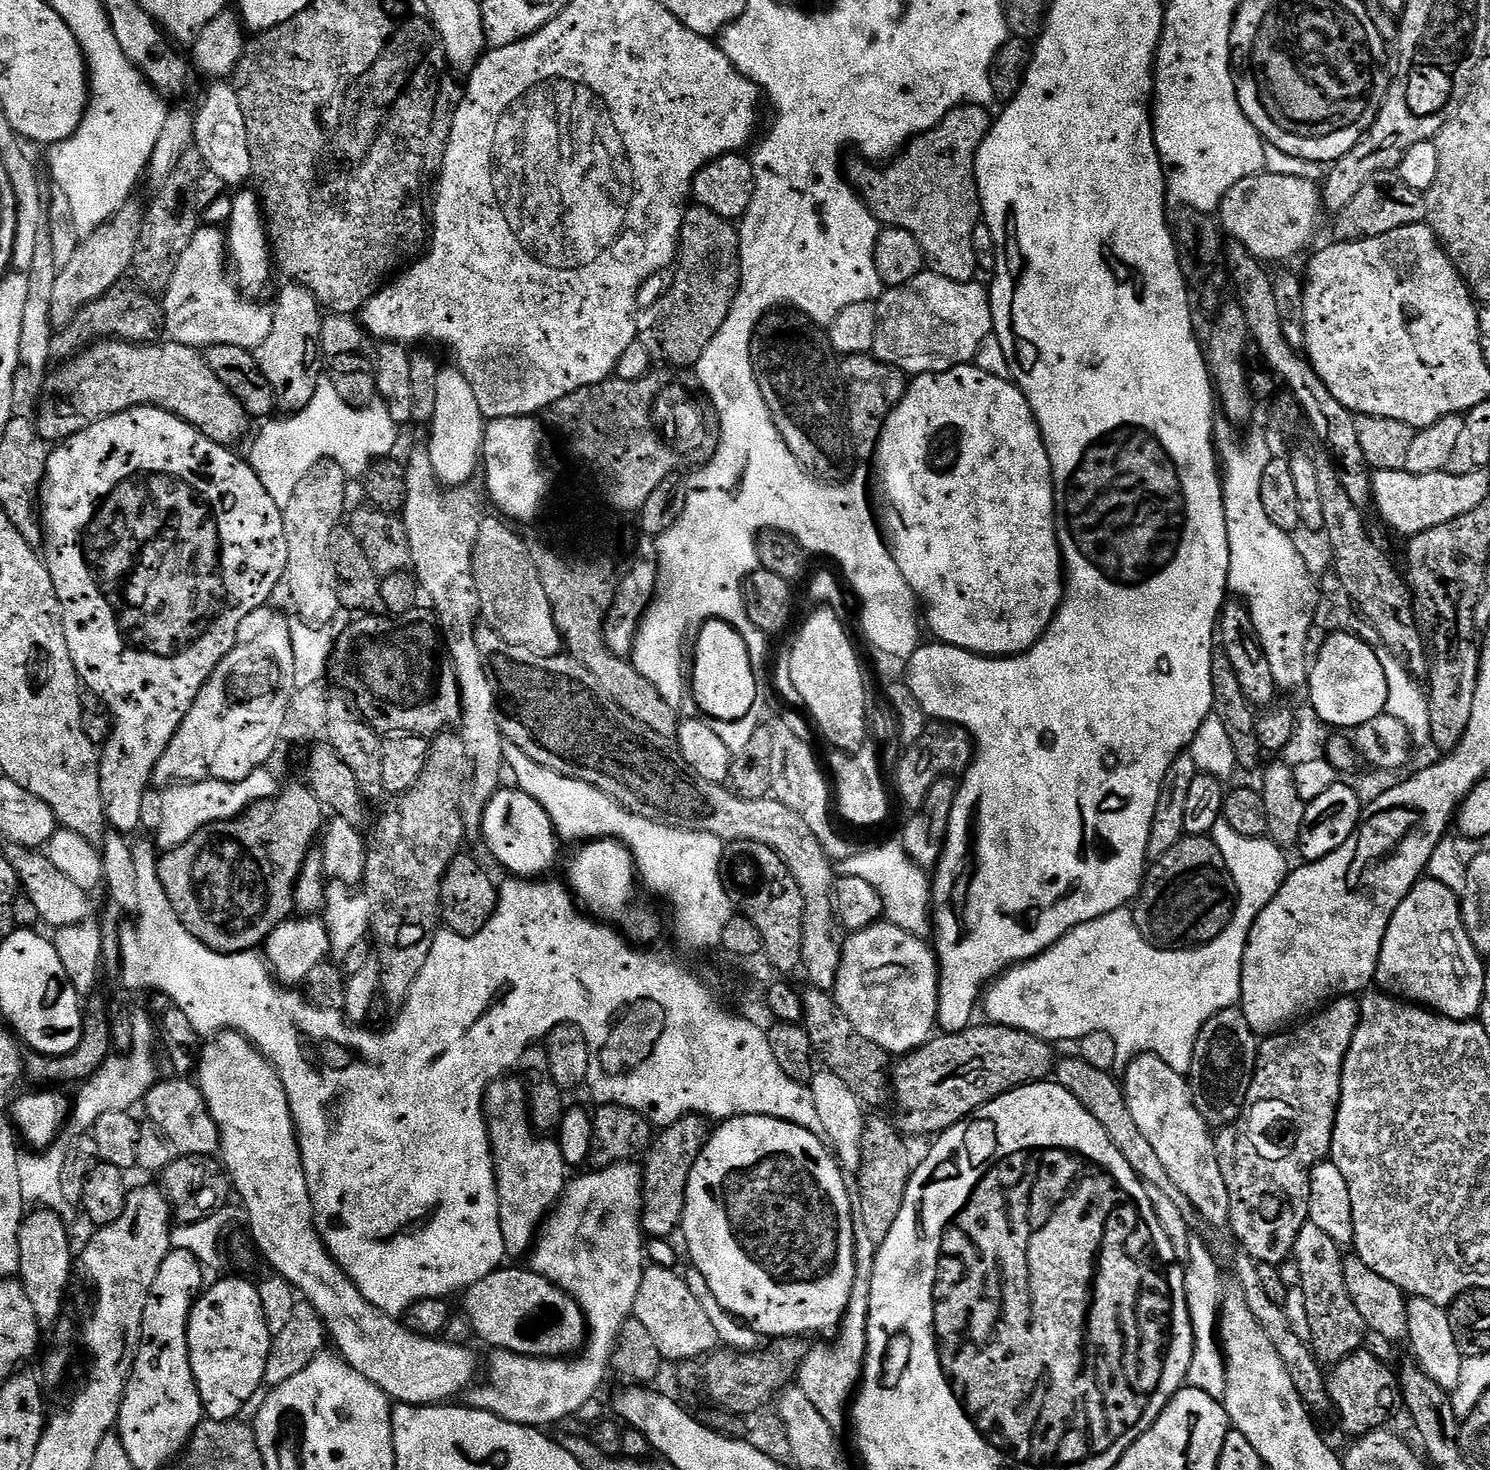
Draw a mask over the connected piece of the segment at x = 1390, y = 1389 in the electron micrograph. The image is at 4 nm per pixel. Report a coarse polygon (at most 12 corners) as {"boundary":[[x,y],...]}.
{"boundary":[[1372,1352],[1331,1365],[1328,1396],[1351,1438],[1401,1415],[1397,1375]]}

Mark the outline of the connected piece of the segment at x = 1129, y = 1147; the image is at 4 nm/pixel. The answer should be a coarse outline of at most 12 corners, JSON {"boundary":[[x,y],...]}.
{"boundary":[[1072,1054],[1054,1068],[1145,1184],[1198,1217],[1130,1114],[1121,1081]]}

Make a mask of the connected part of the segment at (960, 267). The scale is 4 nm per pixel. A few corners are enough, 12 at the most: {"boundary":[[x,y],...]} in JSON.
{"boundary":[[959,104],[887,166],[846,168],[927,271],[978,276],[976,155],[987,107]]}

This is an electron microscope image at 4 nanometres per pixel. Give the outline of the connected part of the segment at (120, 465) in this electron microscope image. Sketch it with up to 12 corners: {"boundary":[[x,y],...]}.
{"boundary":[[161,408],[51,449],[46,563],[142,794],[288,571],[247,459]]}

